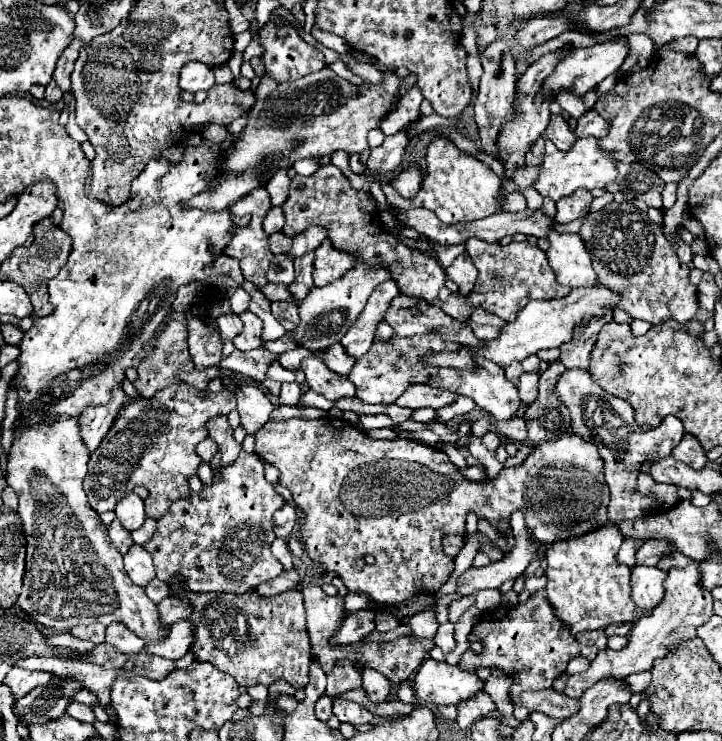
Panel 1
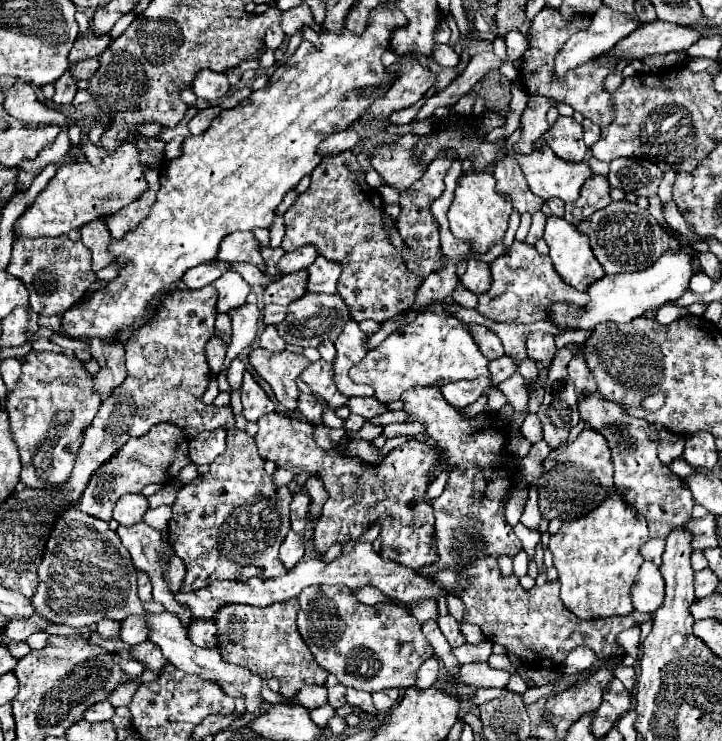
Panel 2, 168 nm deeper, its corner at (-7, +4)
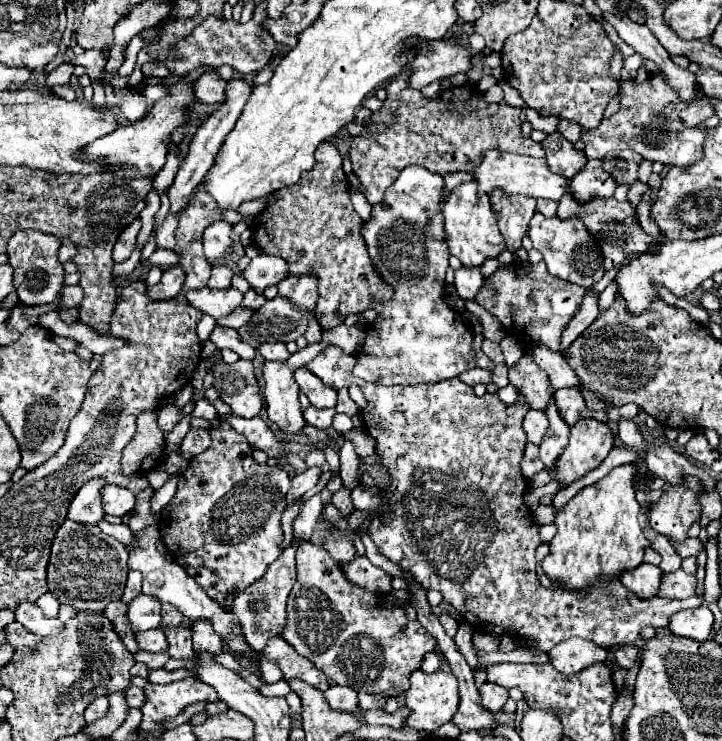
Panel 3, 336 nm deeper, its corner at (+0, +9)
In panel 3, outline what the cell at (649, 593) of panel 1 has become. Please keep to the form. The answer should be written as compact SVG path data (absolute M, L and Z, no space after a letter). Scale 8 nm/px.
M641 564L639 568L635 568L631 574L623 574L623 586L633 592L637 598L653 598L659 592L659 584L661 584L661 568L653 566L653 564Z

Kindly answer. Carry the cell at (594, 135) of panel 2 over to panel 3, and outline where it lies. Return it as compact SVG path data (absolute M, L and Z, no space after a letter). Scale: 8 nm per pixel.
M561 120L561 124L557 126L557 130L561 130L563 136L567 140L571 140L571 142L577 142L581 138L581 132L583 132L583 128L577 126L577 122L571 122L571 120Z

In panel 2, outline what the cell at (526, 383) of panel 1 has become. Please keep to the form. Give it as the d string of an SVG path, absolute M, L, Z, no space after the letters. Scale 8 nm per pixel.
M530 357L524 359L524 361L520 361L518 369L520 369L520 373L522 373L524 379L536 379L536 375L538 375L536 363L534 363L534 359L530 359Z

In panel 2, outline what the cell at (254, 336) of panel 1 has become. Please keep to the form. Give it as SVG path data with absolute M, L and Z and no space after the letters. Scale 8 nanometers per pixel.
M244 303L242 307L228 311L228 317L232 319L232 343L226 351L222 371L228 371L232 359L238 357L254 341L258 333L258 323L260 323L260 309L258 305Z

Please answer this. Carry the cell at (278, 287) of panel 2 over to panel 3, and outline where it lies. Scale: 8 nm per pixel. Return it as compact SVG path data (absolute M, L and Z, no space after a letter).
M253 288L245 294L245 298L243 298L243 306L247 306L247 308L261 308L263 304L267 302L267 298L265 296L261 296L261 294L257 294Z

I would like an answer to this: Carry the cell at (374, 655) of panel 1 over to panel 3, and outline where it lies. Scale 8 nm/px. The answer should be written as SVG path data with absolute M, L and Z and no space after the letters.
M309 542L301 544L297 550L297 582L287 600L287 622L281 636L305 658L309 658L319 670L325 672L335 684L349 686L355 692L373 692L397 696L409 686L409 674L419 670L425 652L435 648L435 640L419 626L419 622L407 620L401 606L391 604L379 594L369 594L367 590L347 582L337 562L321 548Z

